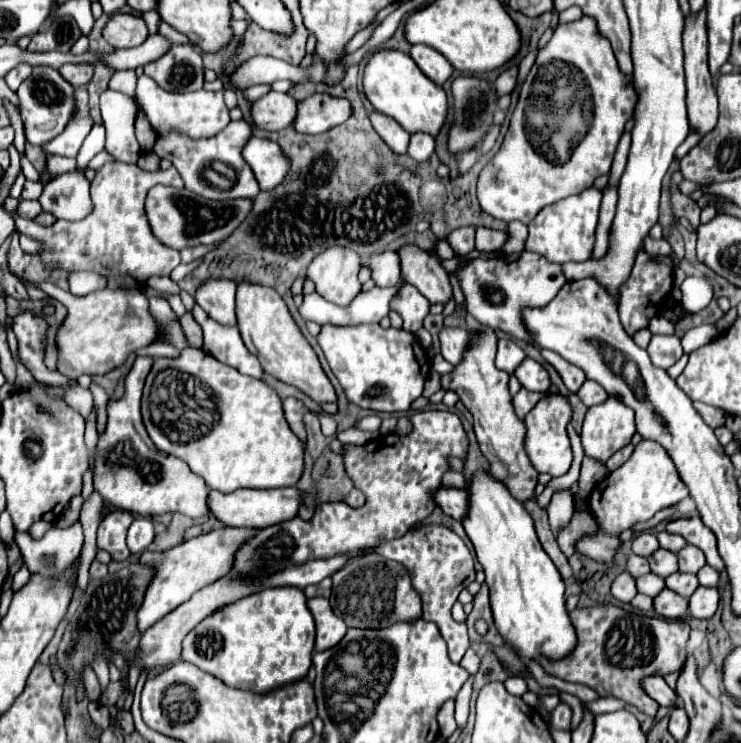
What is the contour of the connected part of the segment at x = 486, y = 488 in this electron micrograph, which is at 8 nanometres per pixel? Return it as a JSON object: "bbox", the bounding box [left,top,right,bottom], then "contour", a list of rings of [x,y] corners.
{"bbox":[463,470,577,660],"contour":[[[477,470],[473,474],[471,482],[467,484],[467,492],[469,492],[469,506],[467,506],[467,514],[463,520],[463,528],[469,540],[473,542],[479,564],[485,570],[497,630],[501,632],[505,642],[523,658],[539,660],[541,656],[549,656],[549,658],[559,660],[561,656],[567,656],[575,648],[577,636],[575,636],[573,626],[569,626],[569,614],[567,614],[565,596],[563,596],[565,584],[555,564],[541,548],[531,516],[527,514],[523,504],[511,496],[509,488],[501,480],[493,478],[491,474],[483,470]]]}

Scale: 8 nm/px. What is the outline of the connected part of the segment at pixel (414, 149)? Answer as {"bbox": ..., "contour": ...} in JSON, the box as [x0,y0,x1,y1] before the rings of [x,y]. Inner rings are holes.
{"bbox":[407,132,435,162],"contour":[[[415,132],[415,134],[411,134],[411,142],[409,142],[409,150],[407,150],[407,154],[409,154],[411,158],[423,162],[423,160],[427,160],[427,158],[433,154],[433,150],[435,150],[435,140],[433,140],[433,136],[429,136],[429,134],[425,134],[425,132]]]}

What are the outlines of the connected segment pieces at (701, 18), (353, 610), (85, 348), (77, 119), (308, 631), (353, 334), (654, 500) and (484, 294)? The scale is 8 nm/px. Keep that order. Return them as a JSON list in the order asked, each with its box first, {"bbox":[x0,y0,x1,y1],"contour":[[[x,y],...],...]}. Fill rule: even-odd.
[{"bbox":[675,10,717,160],"contour":[[[701,10],[699,16],[689,16],[685,20],[685,32],[683,32],[683,56],[685,56],[685,76],[687,76],[687,112],[689,112],[689,126],[691,132],[687,140],[677,148],[675,158],[681,160],[697,142],[709,134],[717,124],[717,96],[713,88],[713,78],[707,68],[707,32],[705,32],[705,10]]]},{"bbox":[331,554,421,628],"contour":[[[369,554],[353,560],[331,576],[331,608],[345,620],[349,628],[389,628],[395,622],[413,622],[421,618],[421,596],[411,586],[409,572],[399,562],[385,560],[377,554]]]},{"bbox":[38,282,159,378],"contour":[[[48,282],[38,287],[67,308],[67,318],[57,332],[57,370],[69,378],[77,378],[79,374],[105,374],[115,366],[121,366],[131,352],[153,344],[159,336],[159,322],[149,312],[149,302],[141,290],[107,288],[87,296],[73,296]]]},{"bbox":[44,84,93,158],"contour":[[[88,84],[75,88],[75,100],[77,100],[75,116],[67,122],[67,128],[61,134],[44,145],[45,152],[71,156],[71,158],[77,156],[85,136],[89,134],[89,130],[93,126],[93,118],[91,118],[89,106]]]},{"bbox":[181,588,315,692],"contour":[[[267,588],[207,616],[183,640],[181,660],[195,664],[225,684],[251,692],[269,692],[307,676],[315,646],[315,624],[303,590]]]},{"bbox":[317,324,429,414],"contour":[[[327,324],[317,336],[317,342],[333,374],[343,386],[347,400],[357,404],[359,408],[373,410],[373,412],[387,412],[387,414],[407,412],[411,402],[417,400],[423,392],[423,384],[429,374],[429,360],[425,356],[425,350],[415,340],[415,336],[405,330],[395,330],[395,328],[383,330],[379,324],[359,324],[359,326],[329,326]]]},{"bbox":[577,440,687,562],"contour":[[[641,440],[635,446],[633,456],[593,488],[589,496],[589,508],[597,520],[599,532],[595,536],[585,536],[583,540],[579,540],[577,552],[595,556],[597,562],[611,562],[615,550],[619,548],[619,532],[637,522],[653,518],[655,512],[675,506],[687,496],[687,488],[685,484],[681,484],[677,468],[673,468],[673,462],[669,462],[669,454],[665,452],[665,448],[661,448],[661,444],[653,440]]]},{"bbox":[457,250,567,344],"contour":[[[523,250],[521,254],[503,254],[499,258],[477,258],[465,268],[457,270],[459,284],[467,300],[467,310],[473,318],[477,318],[483,326],[493,330],[503,330],[509,336],[533,344],[525,324],[523,324],[523,310],[545,306],[551,298],[557,296],[559,288],[567,282],[561,266],[545,260],[541,254]]]}]

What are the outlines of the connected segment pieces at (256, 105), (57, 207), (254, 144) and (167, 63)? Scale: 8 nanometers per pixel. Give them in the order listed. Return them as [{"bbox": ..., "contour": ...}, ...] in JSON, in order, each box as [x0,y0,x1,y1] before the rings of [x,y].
[{"bbox":[251,92,297,132],"contour":[[[269,92],[251,104],[253,126],[267,132],[283,130],[289,124],[293,124],[295,108],[297,108],[297,100],[293,100],[289,94]]]},{"bbox":[39,172,93,220],"contour":[[[79,172],[55,176],[45,184],[39,202],[45,212],[63,220],[83,220],[93,210],[89,182]]]},{"bbox":[241,136,289,190],"contour":[[[251,136],[241,154],[243,160],[251,166],[261,190],[269,190],[281,184],[285,172],[289,170],[289,160],[281,156],[281,148],[271,140]]]},{"bbox":[145,44,203,92],"contour":[[[175,44],[161,60],[147,64],[145,74],[167,92],[193,92],[203,88],[203,60],[193,46]]]}]

